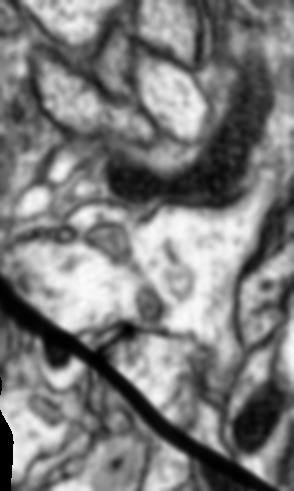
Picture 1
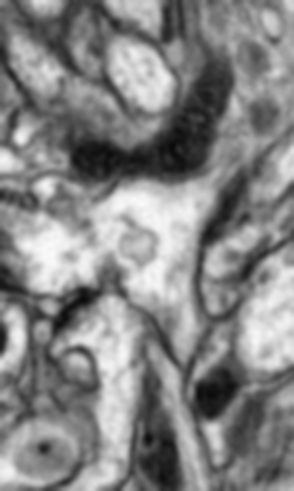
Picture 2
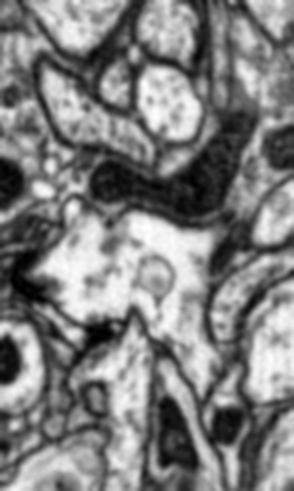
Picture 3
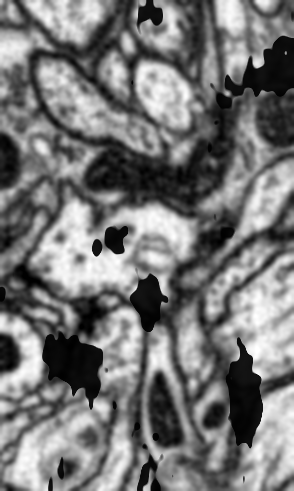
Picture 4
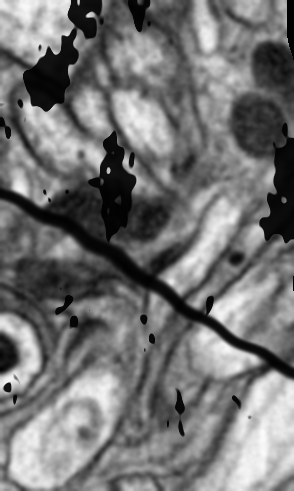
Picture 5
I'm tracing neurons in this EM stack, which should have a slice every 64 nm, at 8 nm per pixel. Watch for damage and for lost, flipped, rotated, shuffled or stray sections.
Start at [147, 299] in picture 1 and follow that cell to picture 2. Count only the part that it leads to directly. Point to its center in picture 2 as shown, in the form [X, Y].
[107, 327]

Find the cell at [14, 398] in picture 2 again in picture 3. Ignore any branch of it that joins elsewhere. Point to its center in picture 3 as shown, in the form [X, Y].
[16, 426]

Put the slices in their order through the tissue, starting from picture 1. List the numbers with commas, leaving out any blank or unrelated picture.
1, 2, 3, 4, 5

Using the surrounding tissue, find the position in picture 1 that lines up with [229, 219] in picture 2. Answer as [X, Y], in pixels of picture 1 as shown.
[265, 251]

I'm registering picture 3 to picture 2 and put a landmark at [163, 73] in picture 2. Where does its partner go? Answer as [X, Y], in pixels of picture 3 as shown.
[188, 95]

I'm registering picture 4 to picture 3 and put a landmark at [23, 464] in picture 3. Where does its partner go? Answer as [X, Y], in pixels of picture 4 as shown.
[27, 443]

